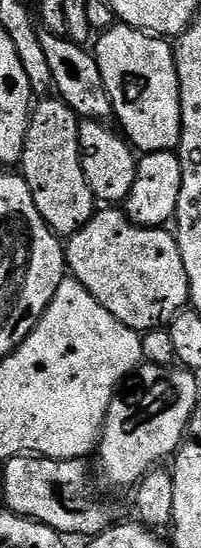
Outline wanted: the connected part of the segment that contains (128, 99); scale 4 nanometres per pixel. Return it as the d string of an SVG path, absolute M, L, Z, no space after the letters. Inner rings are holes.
M115 24L101 31L97 38L92 53L100 64L100 76L104 76L104 88L108 88L114 109L113 117L118 118L117 125L126 141L142 154L177 151L182 139L182 109L174 46L166 43L169 41L165 37L125 24Z

